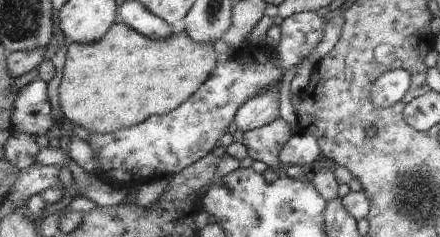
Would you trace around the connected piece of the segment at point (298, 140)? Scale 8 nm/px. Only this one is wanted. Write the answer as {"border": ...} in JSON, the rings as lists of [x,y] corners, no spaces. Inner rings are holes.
{"border":[[[293,134],[291,139],[285,143],[285,147],[279,151],[281,165],[297,165],[303,167],[316,161],[322,153],[319,149],[317,139],[309,134]]]}

